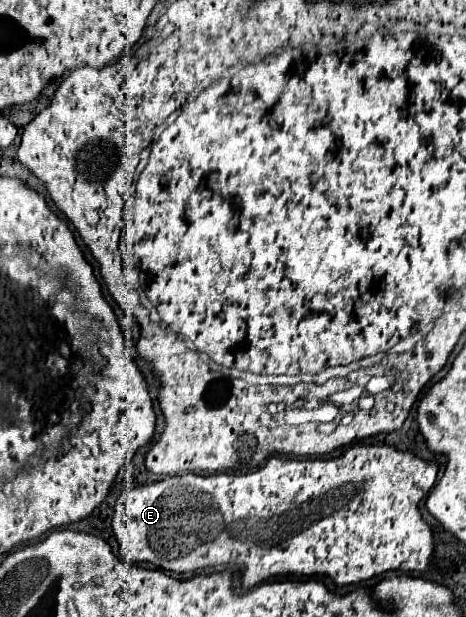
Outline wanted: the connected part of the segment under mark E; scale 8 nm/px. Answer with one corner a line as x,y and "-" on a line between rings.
355,444
331,458
285,460
271,456
263,468
249,474
183,474
125,490
115,502
111,526
125,562
151,562
175,574
235,564
241,570
243,590
271,576
287,574
327,576
335,586
351,586
389,570
429,570
435,542
431,526
419,514
419,502
435,484
437,472
437,462
415,458
393,446

